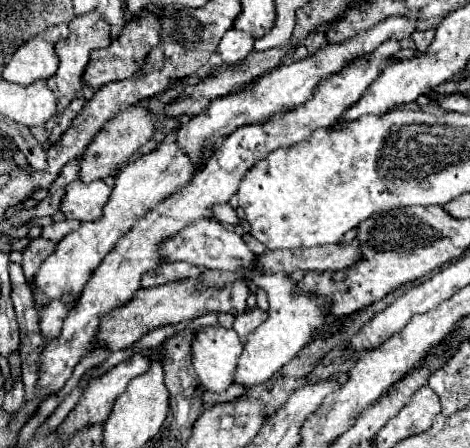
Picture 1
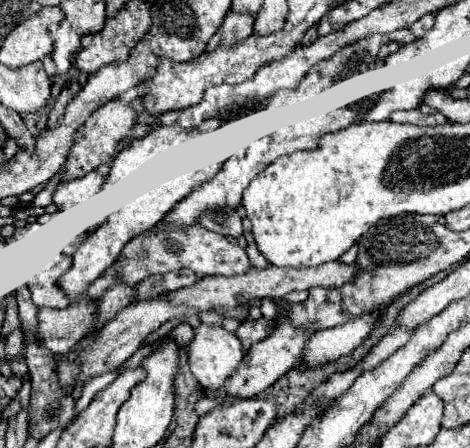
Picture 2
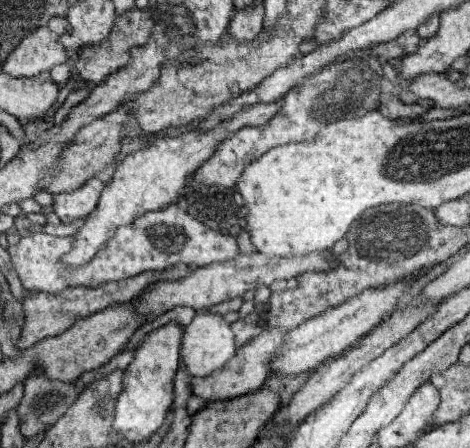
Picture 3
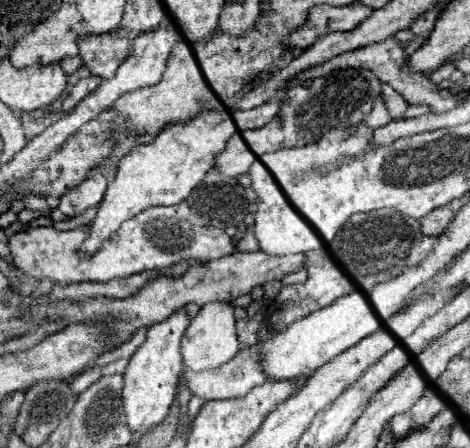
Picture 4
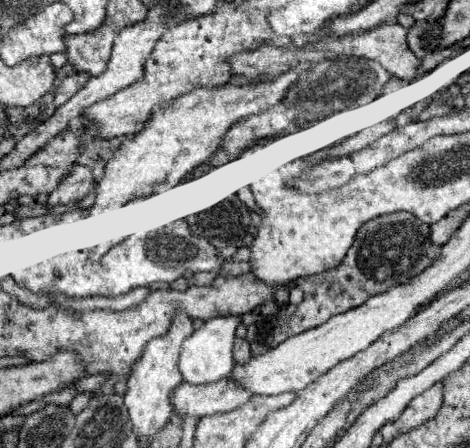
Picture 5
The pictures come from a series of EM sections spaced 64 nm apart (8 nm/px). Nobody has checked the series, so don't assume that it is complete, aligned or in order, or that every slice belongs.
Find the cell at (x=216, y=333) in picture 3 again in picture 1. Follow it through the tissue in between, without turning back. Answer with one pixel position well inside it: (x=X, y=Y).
(x=216, y=351)

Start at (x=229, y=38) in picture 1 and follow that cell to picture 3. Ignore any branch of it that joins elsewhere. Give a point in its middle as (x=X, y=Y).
(x=245, y=24)

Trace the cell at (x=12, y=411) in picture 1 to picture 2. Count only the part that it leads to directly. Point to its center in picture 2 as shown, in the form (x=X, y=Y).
(x=17, y=430)

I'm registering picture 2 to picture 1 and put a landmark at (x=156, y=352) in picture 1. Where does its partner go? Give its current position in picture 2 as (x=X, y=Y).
(x=159, y=358)

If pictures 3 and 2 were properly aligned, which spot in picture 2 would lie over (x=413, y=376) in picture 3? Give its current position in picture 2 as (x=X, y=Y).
(x=417, y=385)

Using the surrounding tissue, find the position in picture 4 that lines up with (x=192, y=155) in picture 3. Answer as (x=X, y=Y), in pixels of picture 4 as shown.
(x=199, y=150)

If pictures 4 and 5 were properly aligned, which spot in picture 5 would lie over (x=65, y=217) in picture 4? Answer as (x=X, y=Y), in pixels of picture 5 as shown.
(x=54, y=211)

